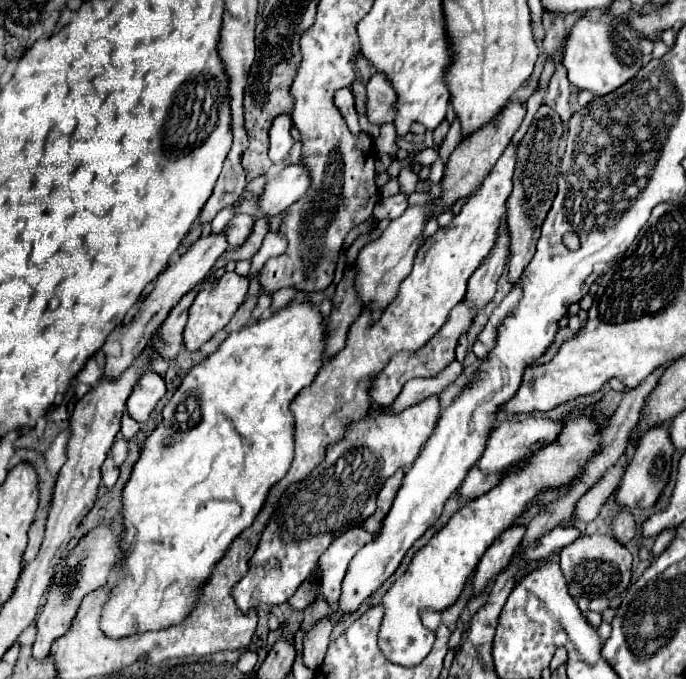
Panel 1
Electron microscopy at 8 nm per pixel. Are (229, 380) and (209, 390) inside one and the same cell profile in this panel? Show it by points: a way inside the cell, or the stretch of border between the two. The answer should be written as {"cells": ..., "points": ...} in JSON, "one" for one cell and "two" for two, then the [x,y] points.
{"cells":"one","points":[[219,383]]}

